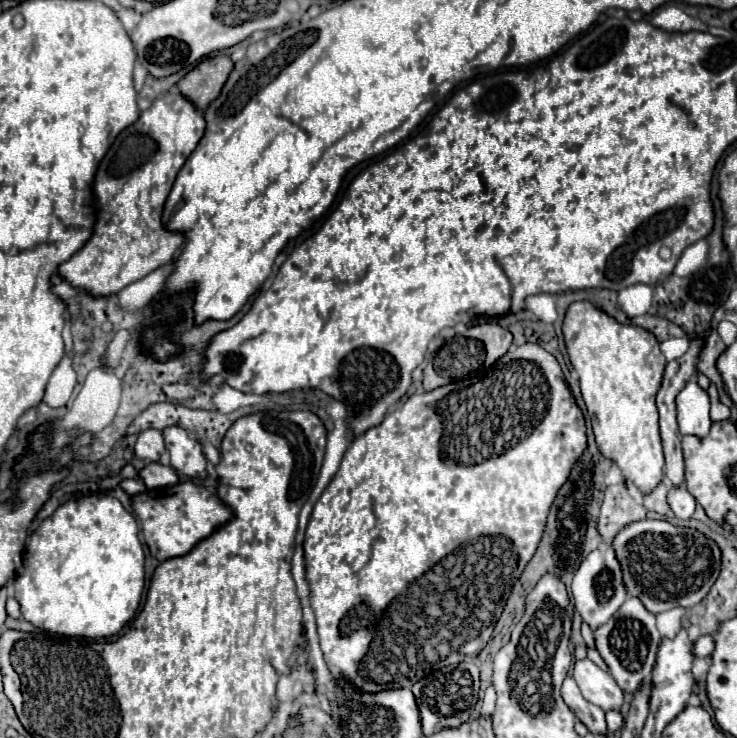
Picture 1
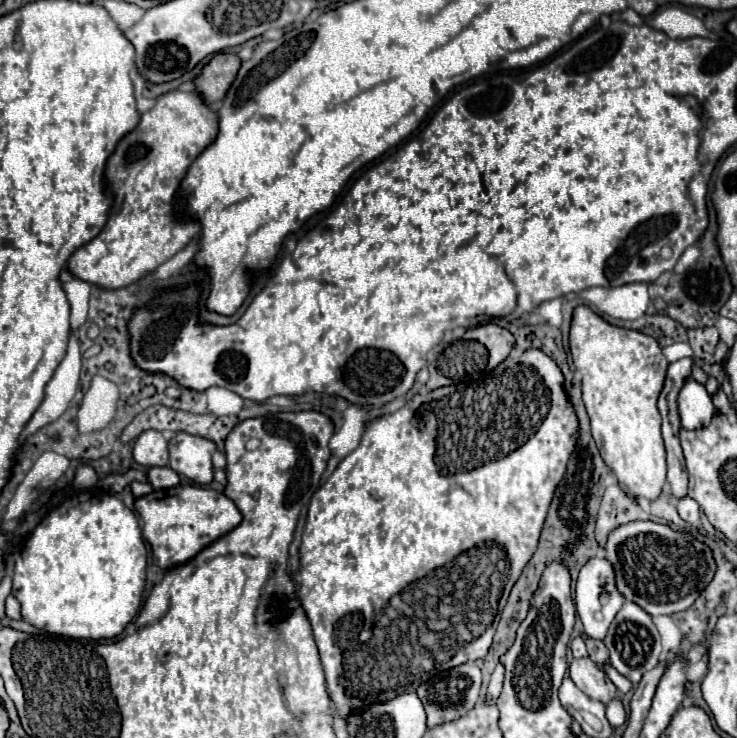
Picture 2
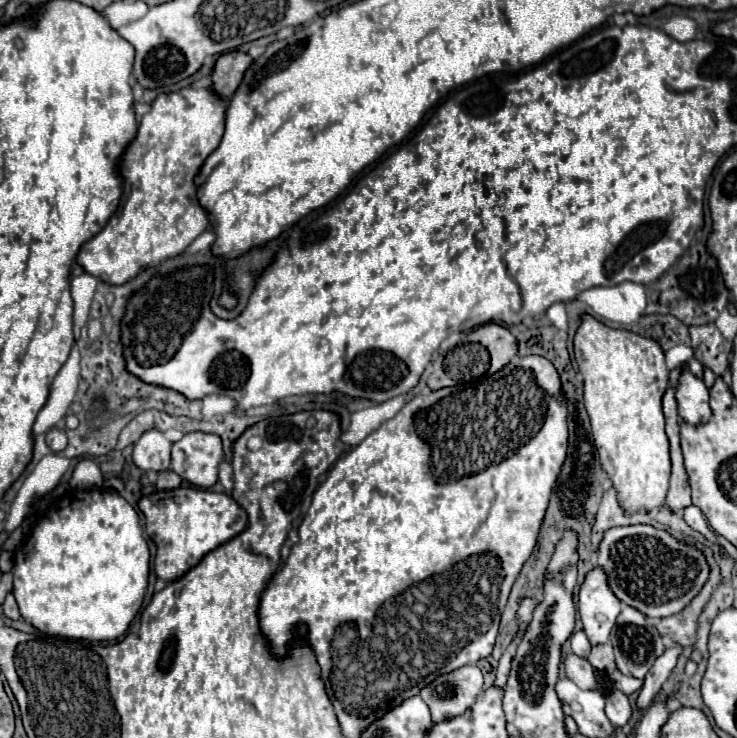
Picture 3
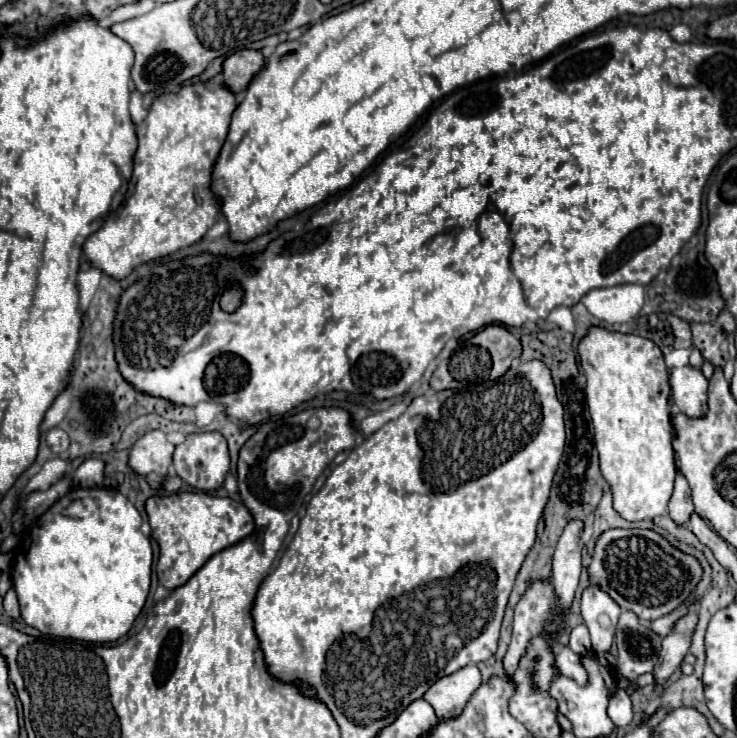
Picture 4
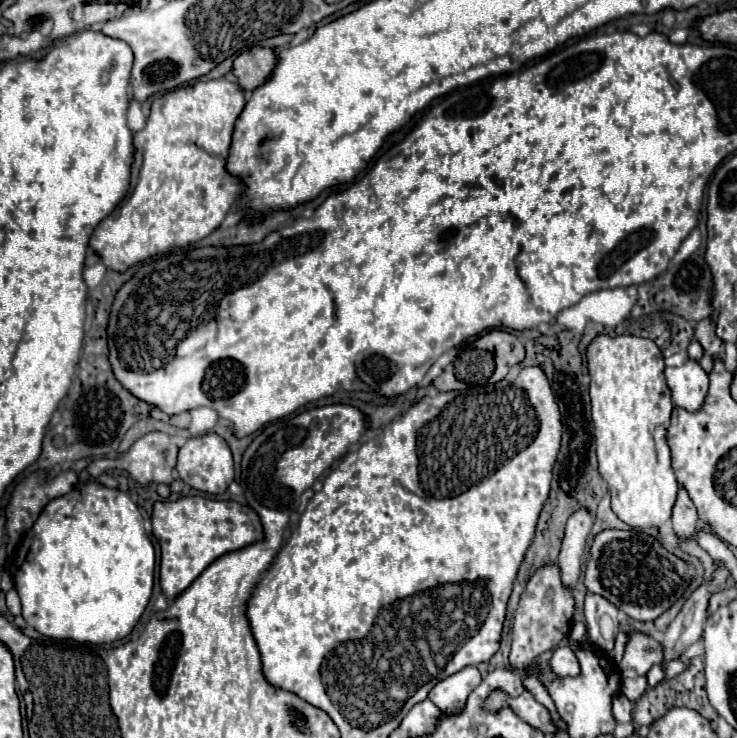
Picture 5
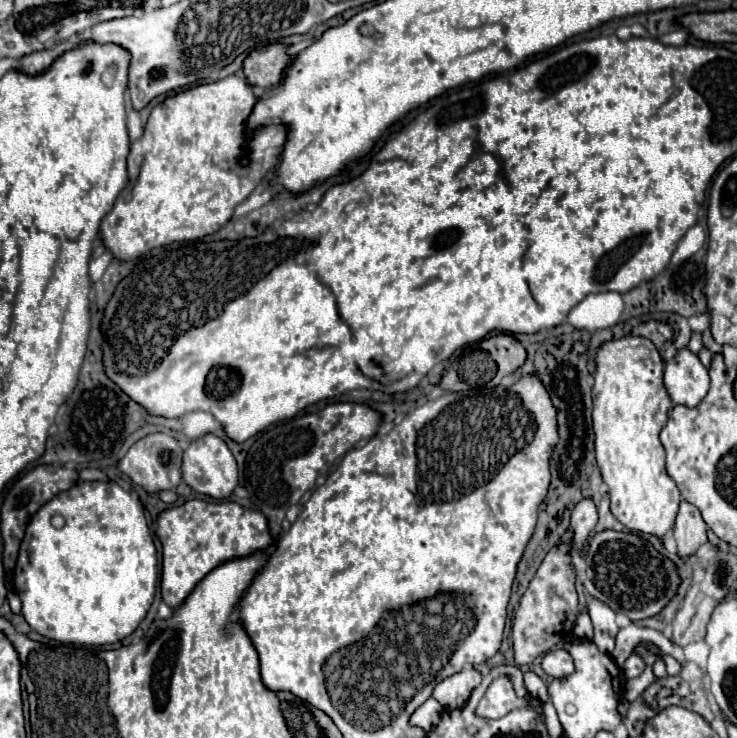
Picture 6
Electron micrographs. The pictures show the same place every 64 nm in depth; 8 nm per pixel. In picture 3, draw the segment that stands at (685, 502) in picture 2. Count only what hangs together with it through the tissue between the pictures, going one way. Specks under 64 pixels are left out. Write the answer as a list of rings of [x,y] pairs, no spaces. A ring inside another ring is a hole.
[[[690,504],[688,508],[684,508],[684,510],[682,510],[682,518],[686,520],[686,524],[688,524],[690,528],[694,528],[694,530],[702,532],[708,540],[716,542],[716,536],[714,536],[714,532],[710,530],[710,526],[706,524],[706,520],[704,520],[704,516],[702,516],[700,508],[696,508],[694,504]]]

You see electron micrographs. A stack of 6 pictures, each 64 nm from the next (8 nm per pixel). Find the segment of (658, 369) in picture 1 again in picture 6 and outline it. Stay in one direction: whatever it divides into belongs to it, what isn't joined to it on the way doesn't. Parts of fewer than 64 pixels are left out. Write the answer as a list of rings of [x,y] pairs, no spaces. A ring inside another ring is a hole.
[[[622,336],[618,340],[608,340],[600,344],[596,352],[596,372],[594,372],[594,386],[592,386],[596,460],[612,500],[610,510],[628,530],[648,532],[658,538],[664,538],[664,532],[674,528],[676,512],[680,506],[680,490],[676,488],[676,482],[666,472],[666,452],[658,438],[660,430],[668,422],[668,412],[672,408],[670,394],[664,388],[662,370],[664,370],[664,362],[656,346],[648,338]]]

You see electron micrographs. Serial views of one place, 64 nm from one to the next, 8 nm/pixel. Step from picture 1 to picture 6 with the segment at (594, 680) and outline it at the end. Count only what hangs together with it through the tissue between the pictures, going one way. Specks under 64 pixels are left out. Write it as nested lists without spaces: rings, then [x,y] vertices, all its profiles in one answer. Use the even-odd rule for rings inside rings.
[[[556,648],[544,656],[542,668],[552,678],[564,678],[564,676],[570,676],[574,672],[574,660],[564,648]]]

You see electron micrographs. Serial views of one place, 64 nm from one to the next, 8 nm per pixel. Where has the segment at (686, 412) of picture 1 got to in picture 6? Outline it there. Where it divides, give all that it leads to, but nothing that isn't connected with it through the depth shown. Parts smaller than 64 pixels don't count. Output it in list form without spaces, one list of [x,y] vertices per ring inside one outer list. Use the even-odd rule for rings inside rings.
[[[682,348],[676,354],[676,362],[664,368],[664,386],[674,404],[698,406],[710,388],[708,370],[702,366],[696,354]]]

